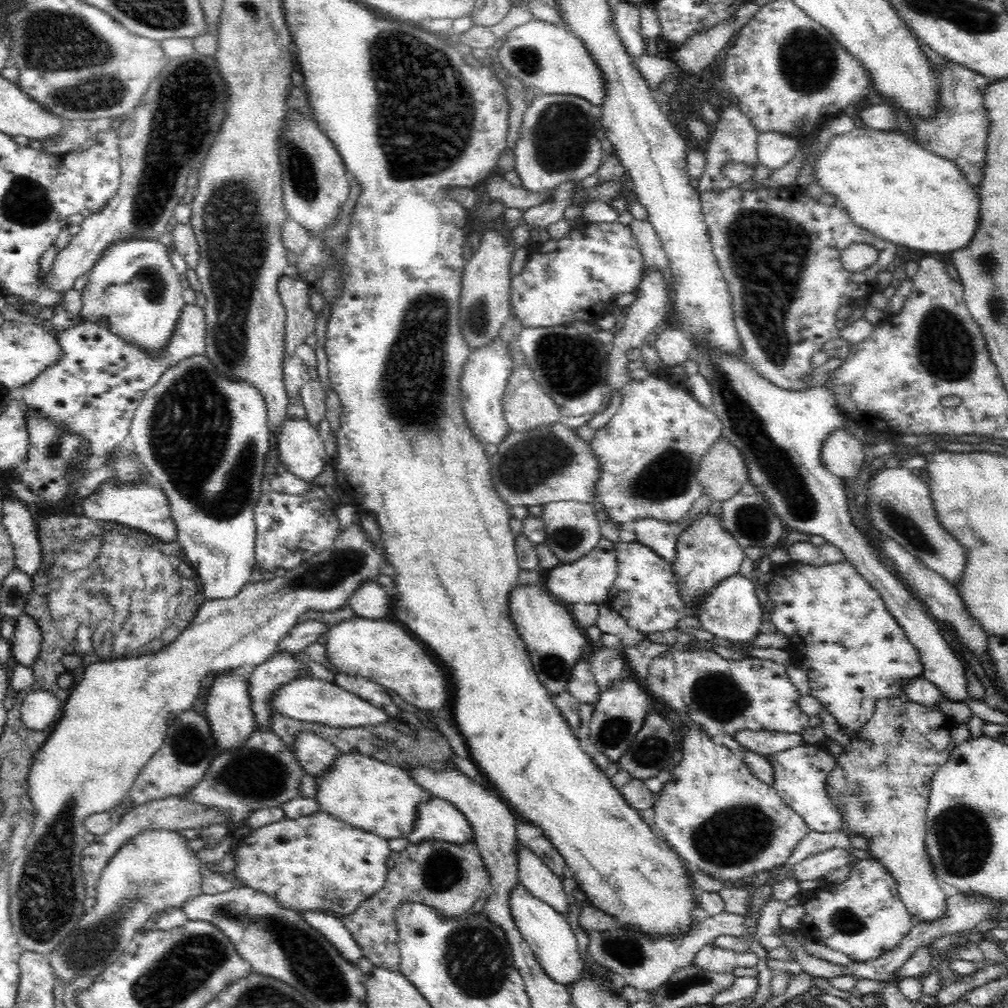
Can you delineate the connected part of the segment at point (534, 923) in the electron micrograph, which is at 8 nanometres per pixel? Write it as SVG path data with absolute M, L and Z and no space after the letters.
M520 881L518 883L510 896L510 911L518 930L530 945L530 949L534 951L543 970L554 982L566 987L576 984L584 974L584 963L580 957L576 936L566 917L538 897L532 896L525 887L521 886Z

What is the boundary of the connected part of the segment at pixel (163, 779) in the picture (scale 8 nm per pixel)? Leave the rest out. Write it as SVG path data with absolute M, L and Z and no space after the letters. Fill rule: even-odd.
M192 710L190 712L182 711L176 716L172 726L167 727L165 743L142 767L134 784L130 787L128 793L132 801L132 808L151 800L178 797L192 790L192 787L204 778L206 770L217 755L216 740L213 740L207 718ZM176 722L182 722L182 726ZM182 740L186 740L186 744L180 744Z

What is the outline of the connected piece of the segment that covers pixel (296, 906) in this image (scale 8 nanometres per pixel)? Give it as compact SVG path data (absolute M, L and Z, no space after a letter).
M318 811L293 819L286 817L248 832L233 850L237 862L233 873L241 884L274 897L284 908L299 914L306 910L323 910L341 917L353 913L362 901L383 888L389 871L386 860L391 852L388 839Z

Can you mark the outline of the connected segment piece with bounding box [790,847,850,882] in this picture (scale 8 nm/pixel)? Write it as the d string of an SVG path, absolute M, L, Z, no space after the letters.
M834 847L819 852L795 864L790 876L798 882L819 879L823 881L823 877L826 876L828 872L849 865L849 856L849 852L842 847Z

